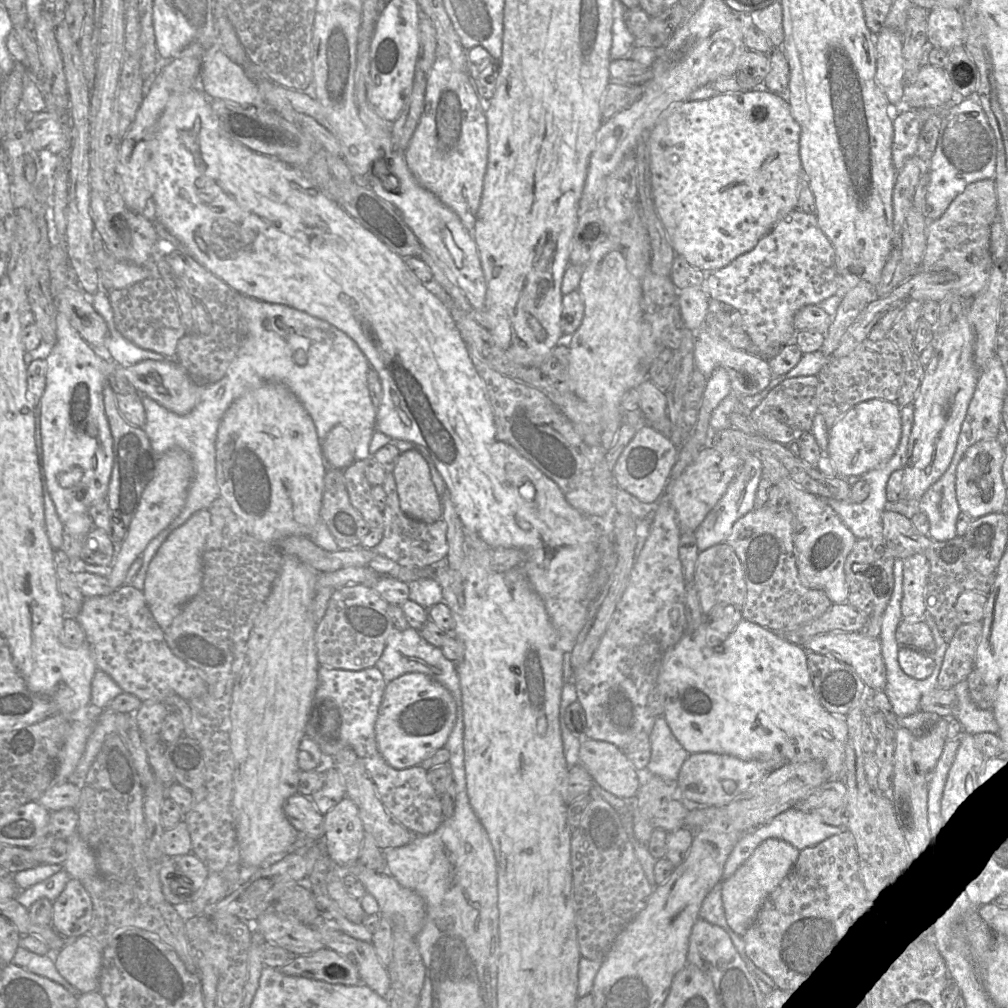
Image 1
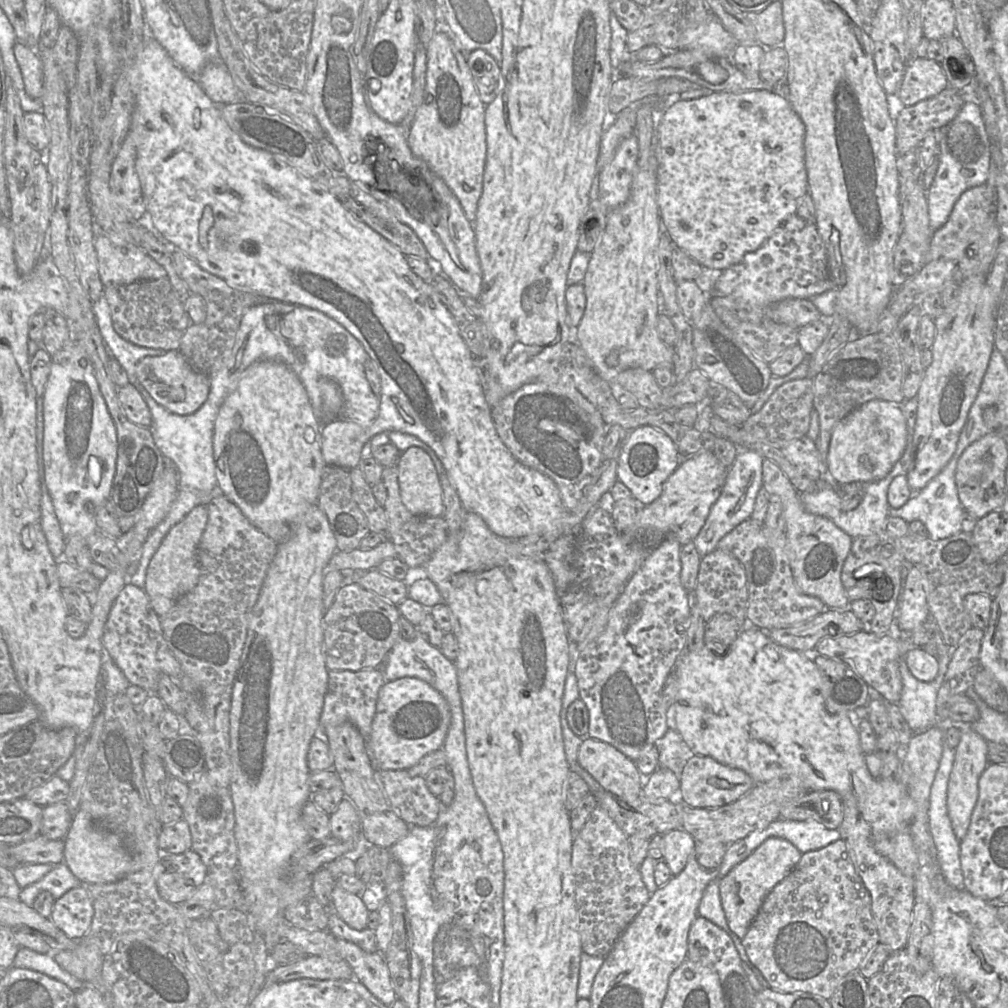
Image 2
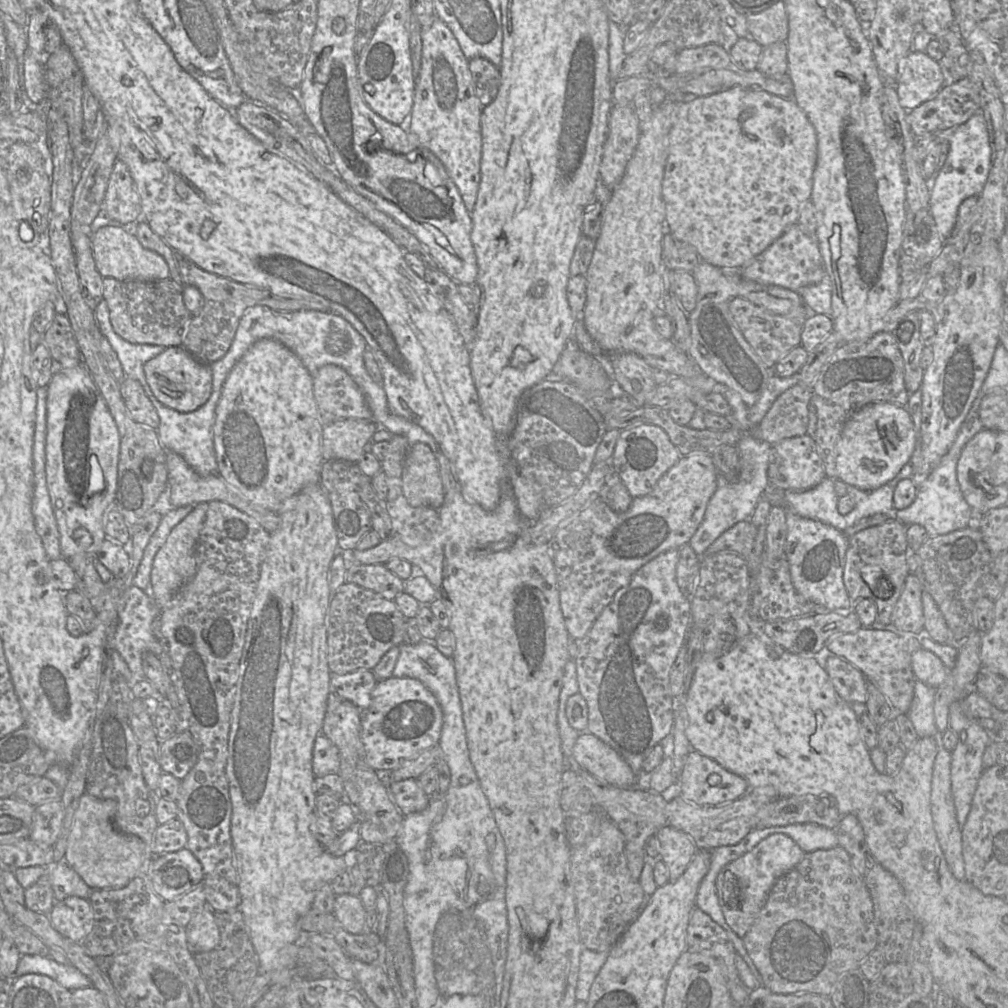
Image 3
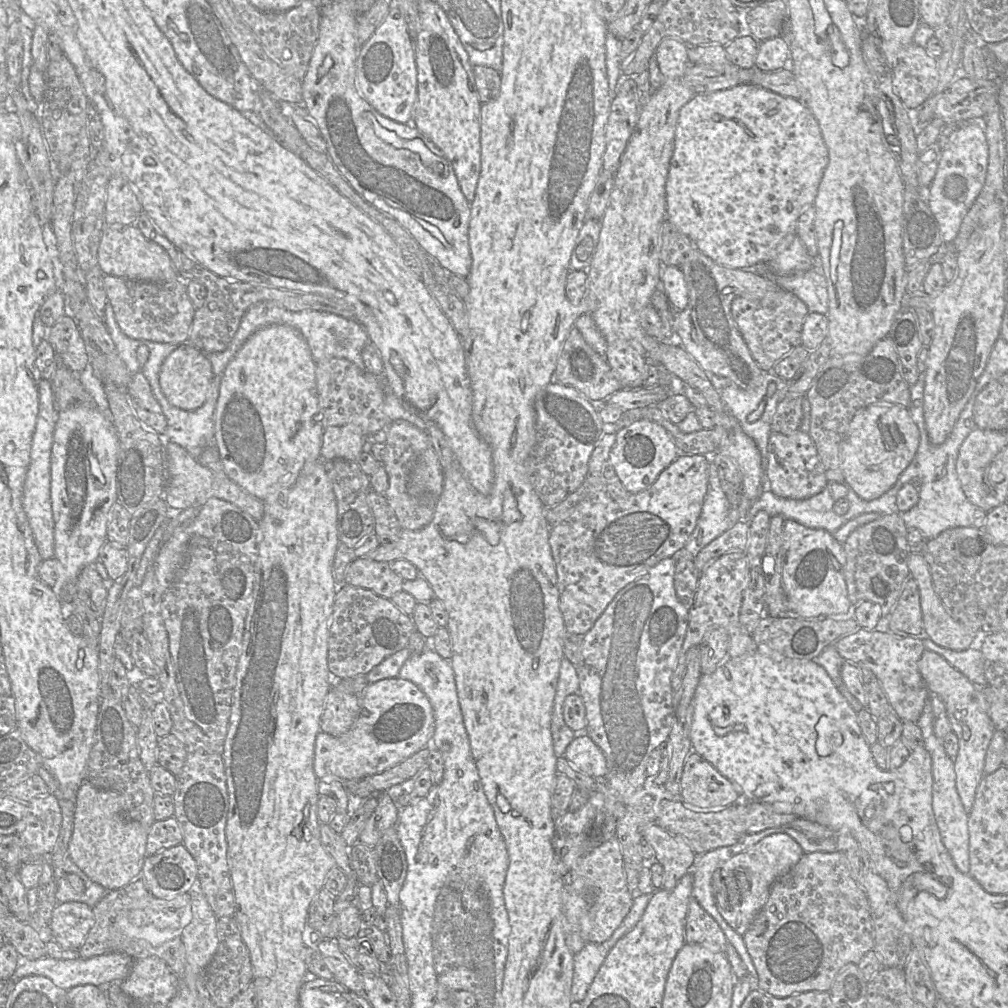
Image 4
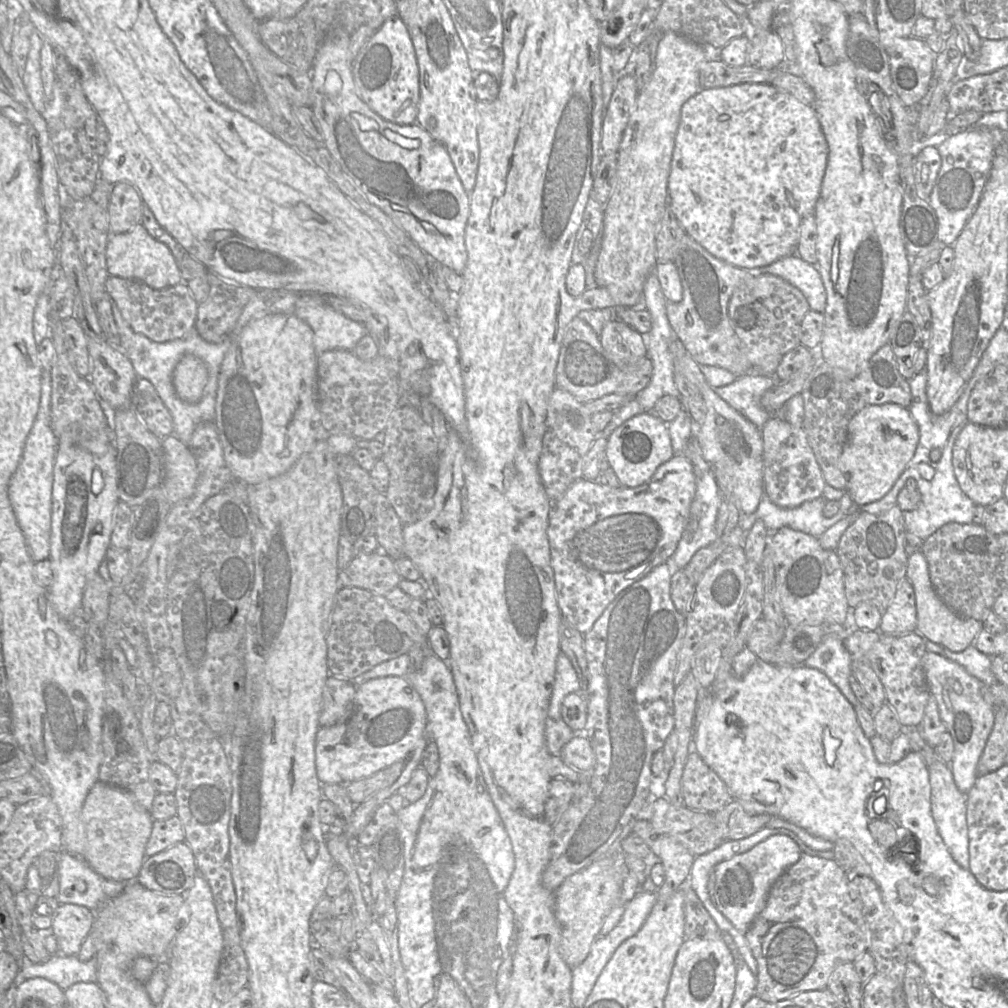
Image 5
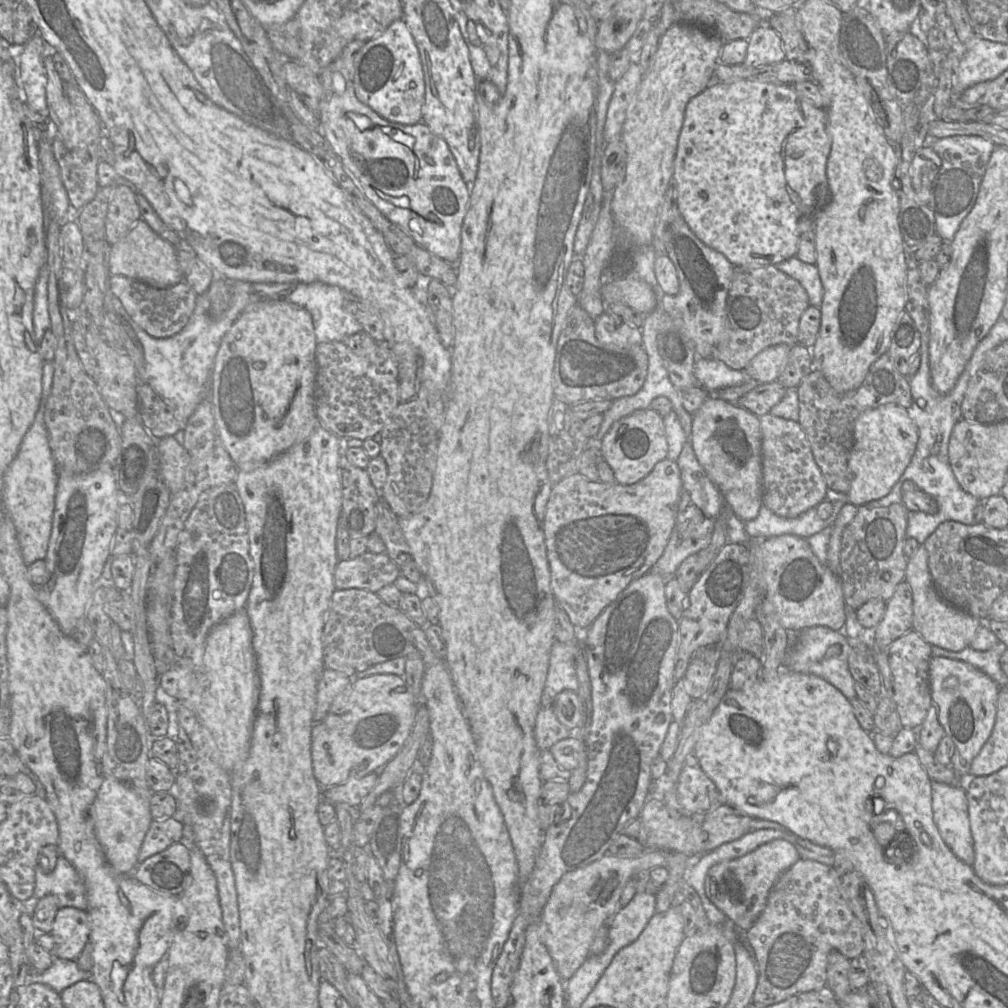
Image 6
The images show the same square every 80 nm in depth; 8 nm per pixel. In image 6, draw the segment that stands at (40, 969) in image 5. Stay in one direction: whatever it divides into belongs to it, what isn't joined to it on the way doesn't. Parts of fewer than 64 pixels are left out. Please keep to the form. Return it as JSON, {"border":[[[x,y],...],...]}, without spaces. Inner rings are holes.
{"border":[[[54,958],[51,966],[43,972],[35,972],[31,969],[26,976],[26,984],[42,983],[61,994],[64,989],[82,981],[90,980],[92,971],[81,970],[75,960]]]}

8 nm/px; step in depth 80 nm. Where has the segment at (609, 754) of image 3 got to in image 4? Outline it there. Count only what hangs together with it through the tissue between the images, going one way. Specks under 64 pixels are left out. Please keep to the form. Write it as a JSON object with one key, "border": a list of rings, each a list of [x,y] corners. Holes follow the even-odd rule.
{"border":[[[588,736],[575,737],[568,745],[564,758],[576,769],[598,780],[608,773],[605,755]]]}

